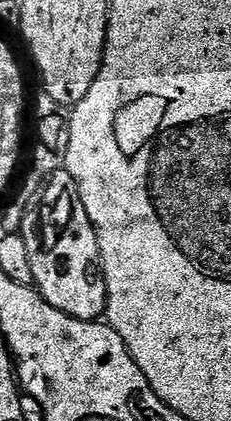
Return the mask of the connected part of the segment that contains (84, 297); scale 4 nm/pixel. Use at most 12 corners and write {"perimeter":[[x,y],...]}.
{"perimeter":[[66,168],[21,231],[34,289],[86,322],[107,313],[97,232]]}

